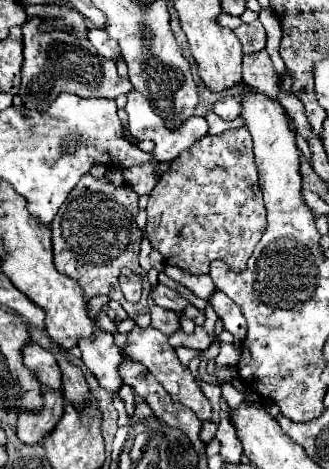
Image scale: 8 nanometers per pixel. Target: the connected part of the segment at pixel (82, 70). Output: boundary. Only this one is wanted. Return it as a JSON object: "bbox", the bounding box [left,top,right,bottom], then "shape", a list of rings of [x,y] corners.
{"bbox":[19,19,133,113],"shape":[[[31,19],[23,25],[23,79],[19,97],[31,111],[45,113],[61,91],[75,93],[79,97],[107,97],[115,99],[121,93],[129,93],[133,85],[117,75],[113,61],[107,61],[97,53],[89,39],[79,39],[69,33],[43,33],[37,29],[39,19]]]}

